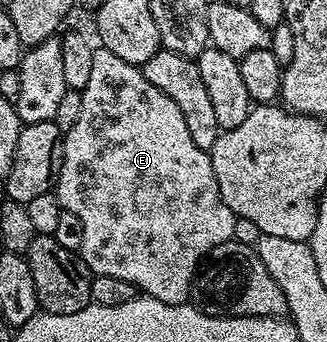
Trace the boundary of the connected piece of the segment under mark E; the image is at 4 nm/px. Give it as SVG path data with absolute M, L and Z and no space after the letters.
M102 47L96 48L93 55L93 68L89 74L89 83L81 90L81 115L77 115L77 123L69 127L63 134L63 158L61 171L54 187L54 194L59 198L63 208L73 211L77 219L81 219L81 228L85 230L85 239L81 243L79 253L83 261L91 268L94 276L113 275L113 279L121 279L125 283L135 286L146 296L161 299L161 303L182 305L190 298L191 285L195 282L195 273L203 264L203 259L213 247L234 238L235 212L221 199L221 191L217 187L217 175L213 175L213 163L210 152L197 143L193 143L193 135L189 135L189 126L185 123L185 115L181 115L181 107L165 95L165 91L157 91L149 79L145 79L142 68L133 63L125 63L125 59L117 59L113 51Z

